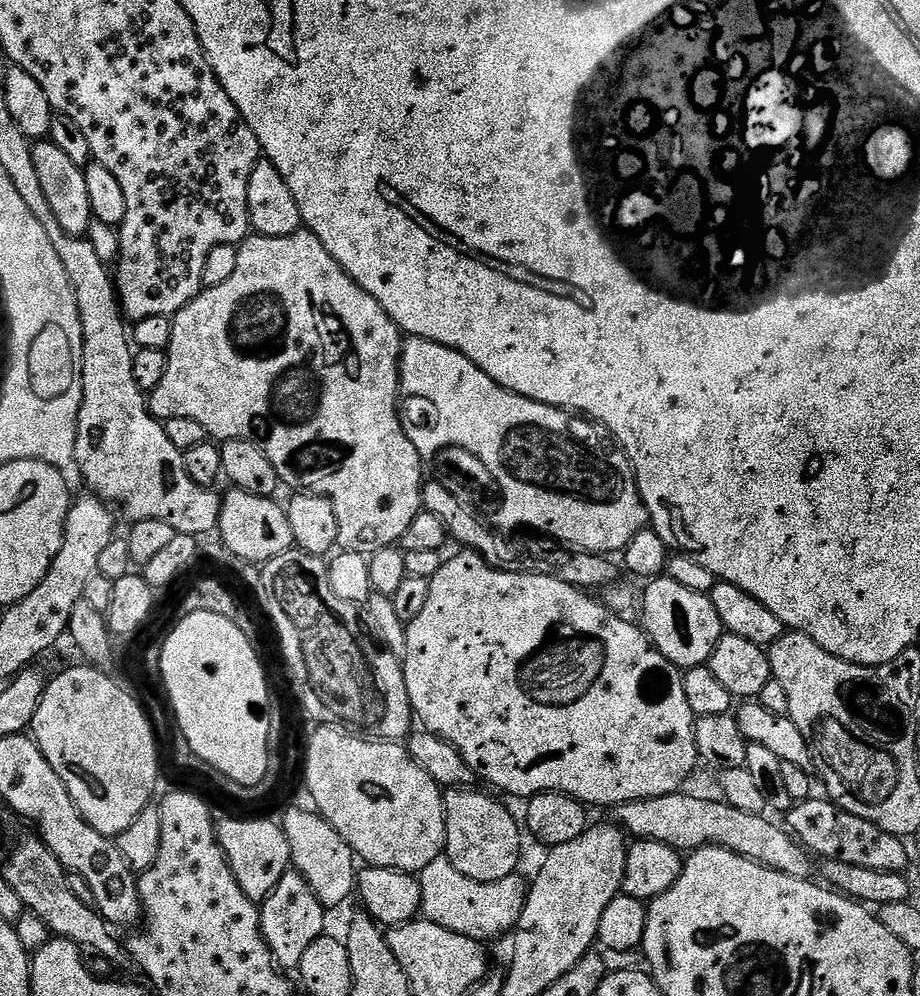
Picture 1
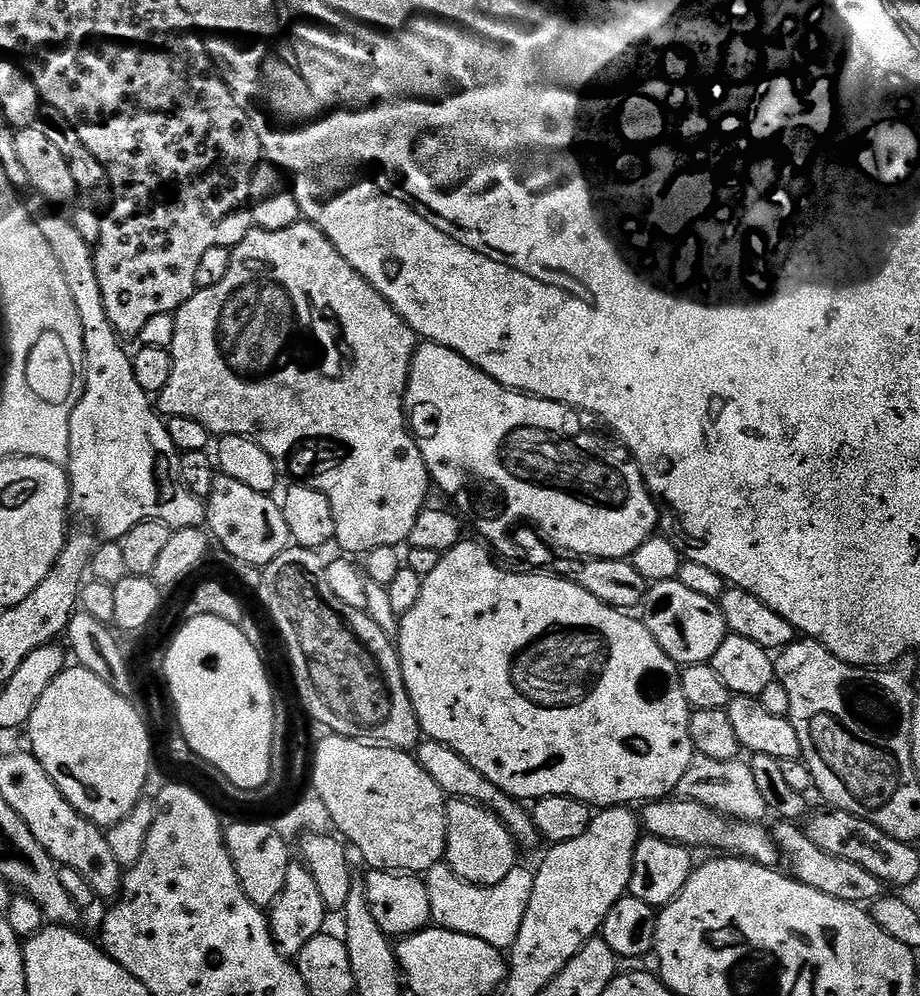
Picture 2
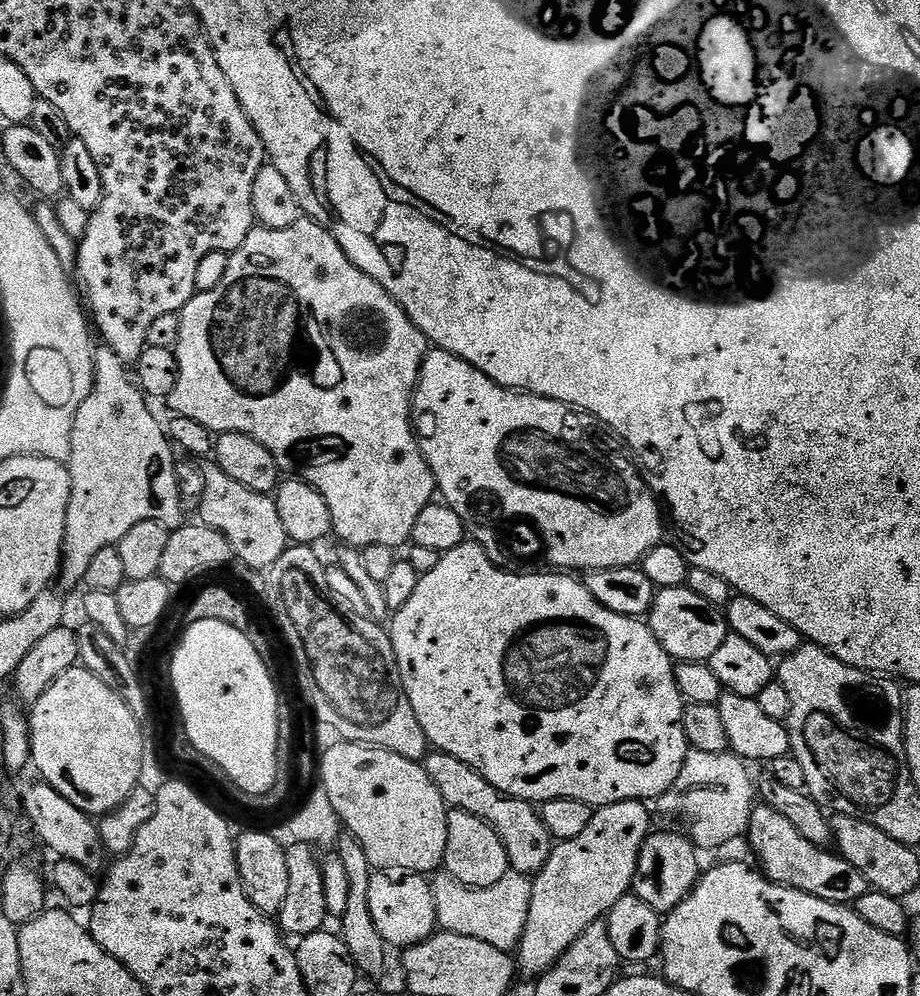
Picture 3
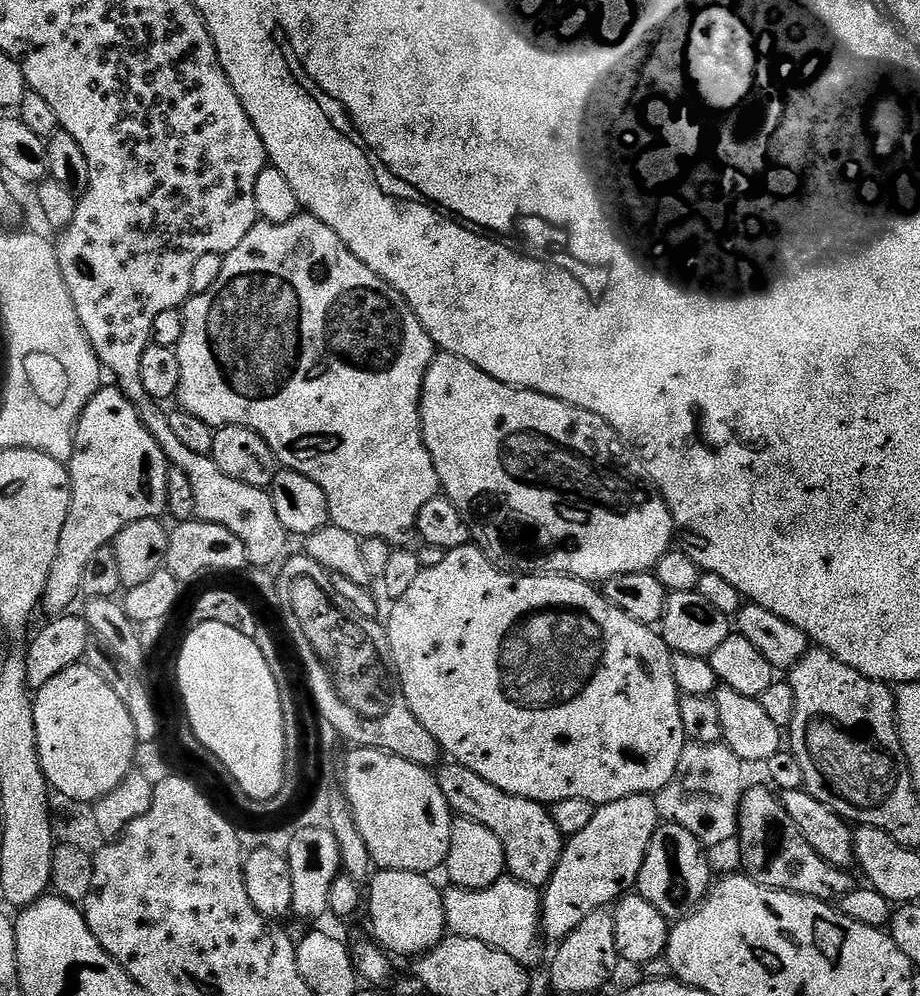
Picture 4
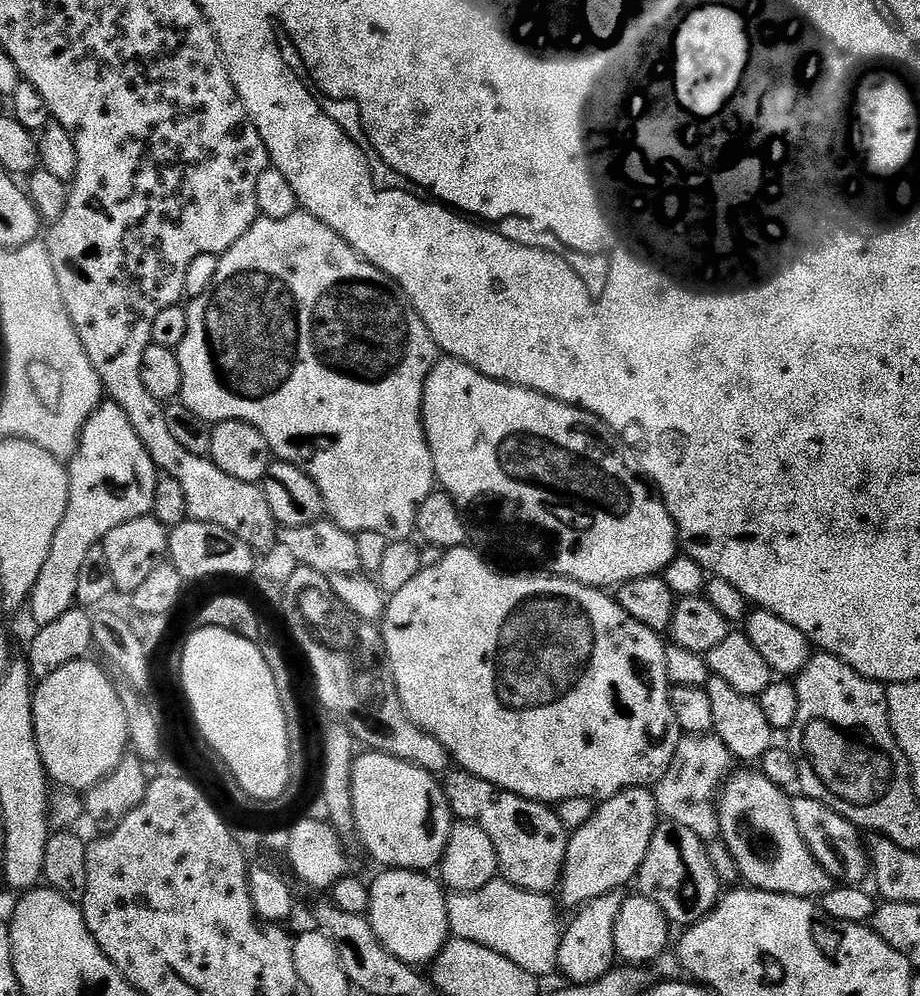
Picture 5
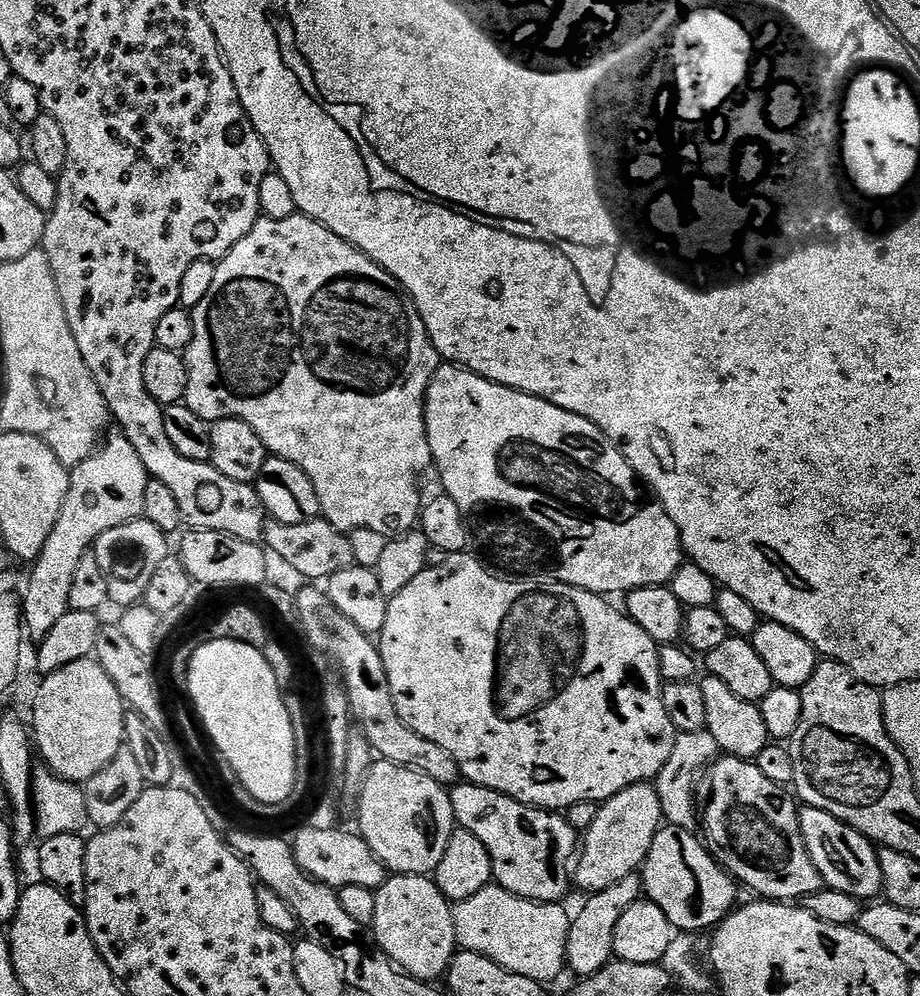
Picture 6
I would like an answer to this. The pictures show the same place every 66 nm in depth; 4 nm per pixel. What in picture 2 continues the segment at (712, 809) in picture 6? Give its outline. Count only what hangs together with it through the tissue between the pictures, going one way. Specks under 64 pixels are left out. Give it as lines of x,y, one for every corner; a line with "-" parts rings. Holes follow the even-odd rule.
792,822
777,823
777,828
771,829
776,844
780,847
781,857
789,864
793,880
806,886
814,886
814,890
822,890
822,894
830,894
830,898
842,898
851,904
861,906
878,899
882,894
882,885
874,874
862,870
862,866
854,866
854,862
846,862
842,858
834,858
826,854
826,850
818,850
814,842
810,842
807,831

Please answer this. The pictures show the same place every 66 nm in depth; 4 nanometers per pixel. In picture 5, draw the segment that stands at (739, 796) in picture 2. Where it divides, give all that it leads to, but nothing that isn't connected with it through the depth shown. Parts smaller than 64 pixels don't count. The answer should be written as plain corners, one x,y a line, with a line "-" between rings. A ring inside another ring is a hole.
715,736
681,737
670,769
654,786
653,796
657,813
669,823
685,826
705,844
717,841
720,834
720,818
715,798
731,773
734,757
728,747

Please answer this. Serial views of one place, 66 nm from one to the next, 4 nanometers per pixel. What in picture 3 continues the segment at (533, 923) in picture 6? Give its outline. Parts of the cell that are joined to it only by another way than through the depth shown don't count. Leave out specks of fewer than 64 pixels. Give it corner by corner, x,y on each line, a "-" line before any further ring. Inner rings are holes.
510,870
502,882
494,882
494,886
489,888
467,888
447,874
437,875
435,879
431,885
436,923
443,931
466,934
466,938
478,938
478,942
498,946
498,950
509,954
519,949
520,939
526,930
526,918
530,914
532,880
529,877

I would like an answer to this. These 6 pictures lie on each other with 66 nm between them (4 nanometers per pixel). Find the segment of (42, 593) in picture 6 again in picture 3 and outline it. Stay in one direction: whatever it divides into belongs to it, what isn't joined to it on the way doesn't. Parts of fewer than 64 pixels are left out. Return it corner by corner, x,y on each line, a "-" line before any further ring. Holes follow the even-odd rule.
97,347
92,365
96,368
92,379
93,386
86,402
82,402
74,418
72,457
66,461
72,479
72,489
66,510
64,558
60,562
58,580
68,588
81,587
94,554
98,554
98,550
119,545
120,540
126,538
126,534
130,534
134,526
138,526
138,522
153,520
169,530
183,528
186,523
186,513
180,501
176,477
178,456
165,425
156,421
155,414
148,409
149,401
141,392
133,373
126,362
118,358
118,354
114,354
112,348

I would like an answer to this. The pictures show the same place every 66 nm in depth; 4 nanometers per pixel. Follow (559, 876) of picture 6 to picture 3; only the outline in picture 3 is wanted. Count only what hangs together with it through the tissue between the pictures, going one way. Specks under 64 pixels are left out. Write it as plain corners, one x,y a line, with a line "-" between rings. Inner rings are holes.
429,751
422,763
430,782
438,786
438,794
442,794
449,809
469,812
482,818
495,830
498,838
502,838
511,871
532,878
542,870
542,866
546,866
554,841
539,811
527,800
514,800
511,796
501,794
497,788
490,786
490,782
486,782
486,778
482,778
482,774
478,774
478,770
466,766
466,762
458,762
458,758
445,752

